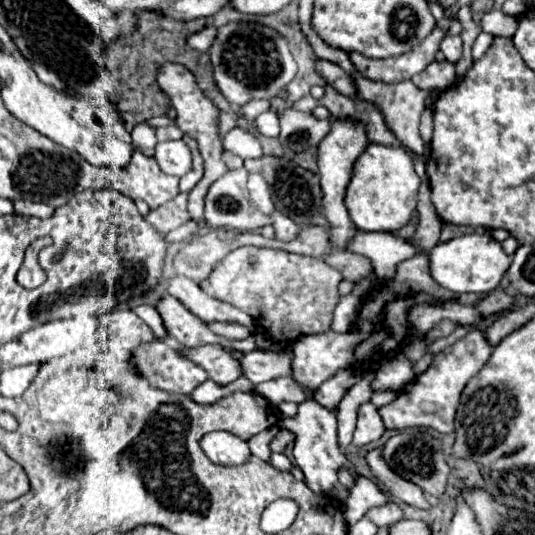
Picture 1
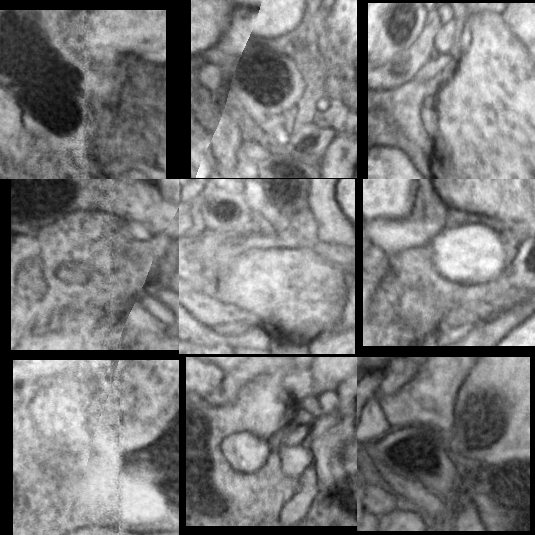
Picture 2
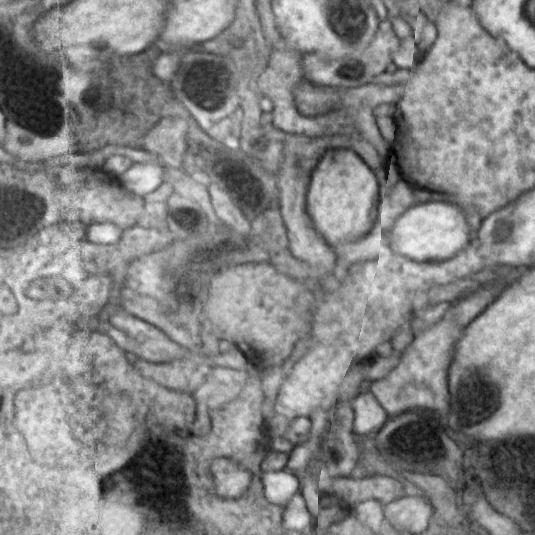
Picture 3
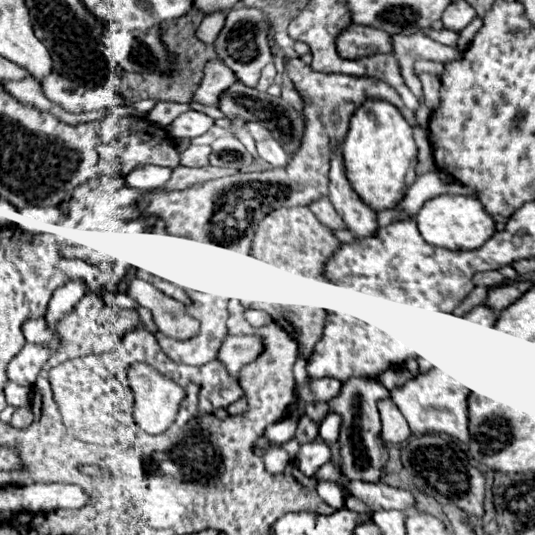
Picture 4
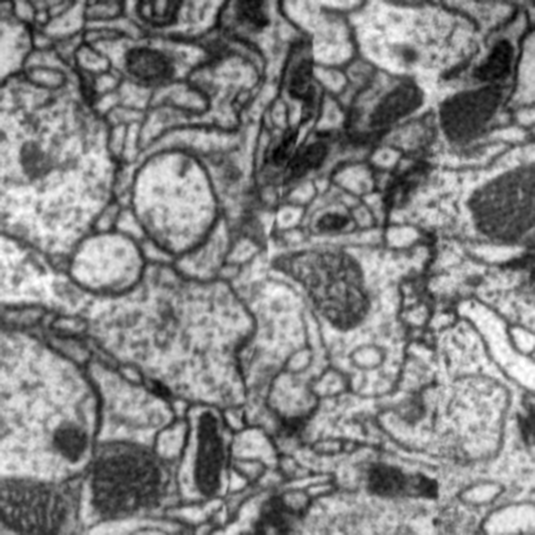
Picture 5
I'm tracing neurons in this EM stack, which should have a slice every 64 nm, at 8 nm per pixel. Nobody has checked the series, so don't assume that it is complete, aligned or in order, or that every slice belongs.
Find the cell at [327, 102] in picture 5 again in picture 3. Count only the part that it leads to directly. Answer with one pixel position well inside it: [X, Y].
[169, 138]

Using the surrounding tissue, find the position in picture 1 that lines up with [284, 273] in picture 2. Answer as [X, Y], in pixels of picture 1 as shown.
[276, 276]

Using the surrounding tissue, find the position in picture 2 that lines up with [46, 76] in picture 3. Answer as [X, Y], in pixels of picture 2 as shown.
[67, 74]

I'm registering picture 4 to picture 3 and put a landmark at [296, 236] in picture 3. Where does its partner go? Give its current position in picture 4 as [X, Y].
[337, 188]

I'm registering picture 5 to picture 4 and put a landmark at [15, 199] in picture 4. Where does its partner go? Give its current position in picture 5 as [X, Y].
[530, 234]

